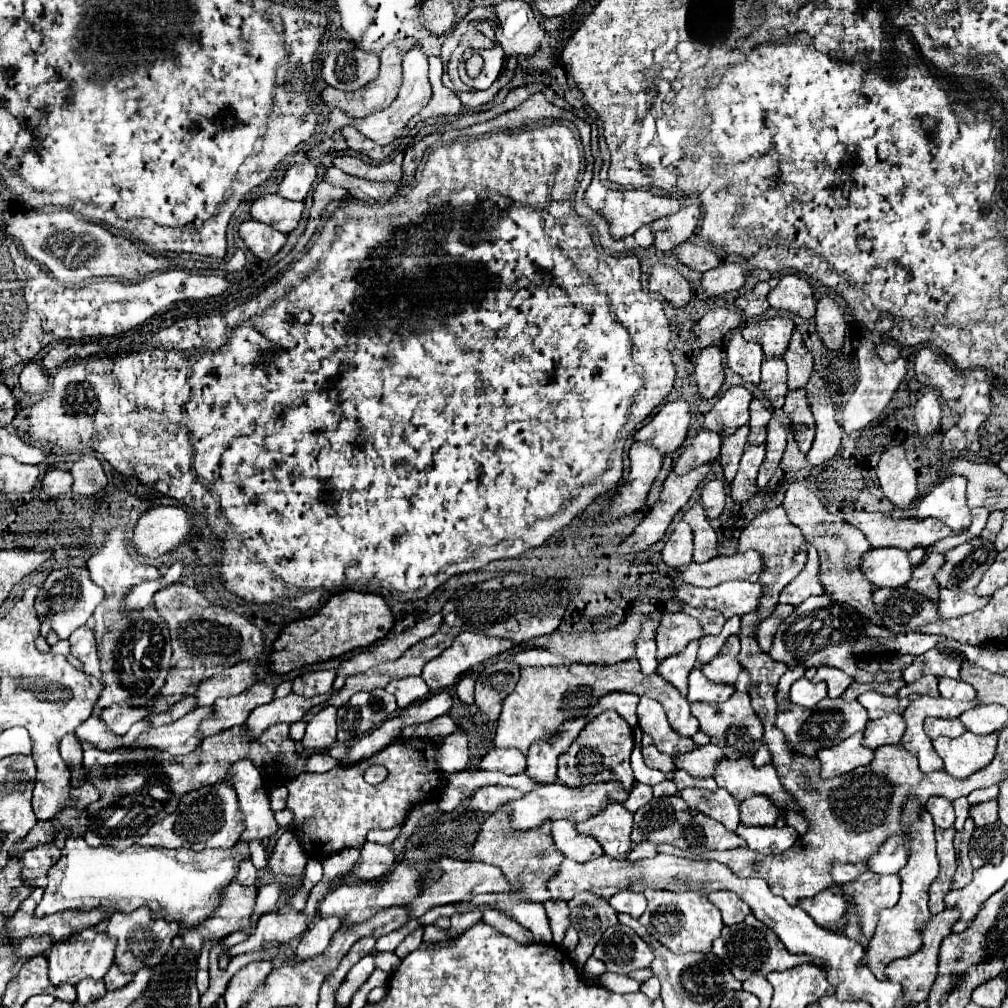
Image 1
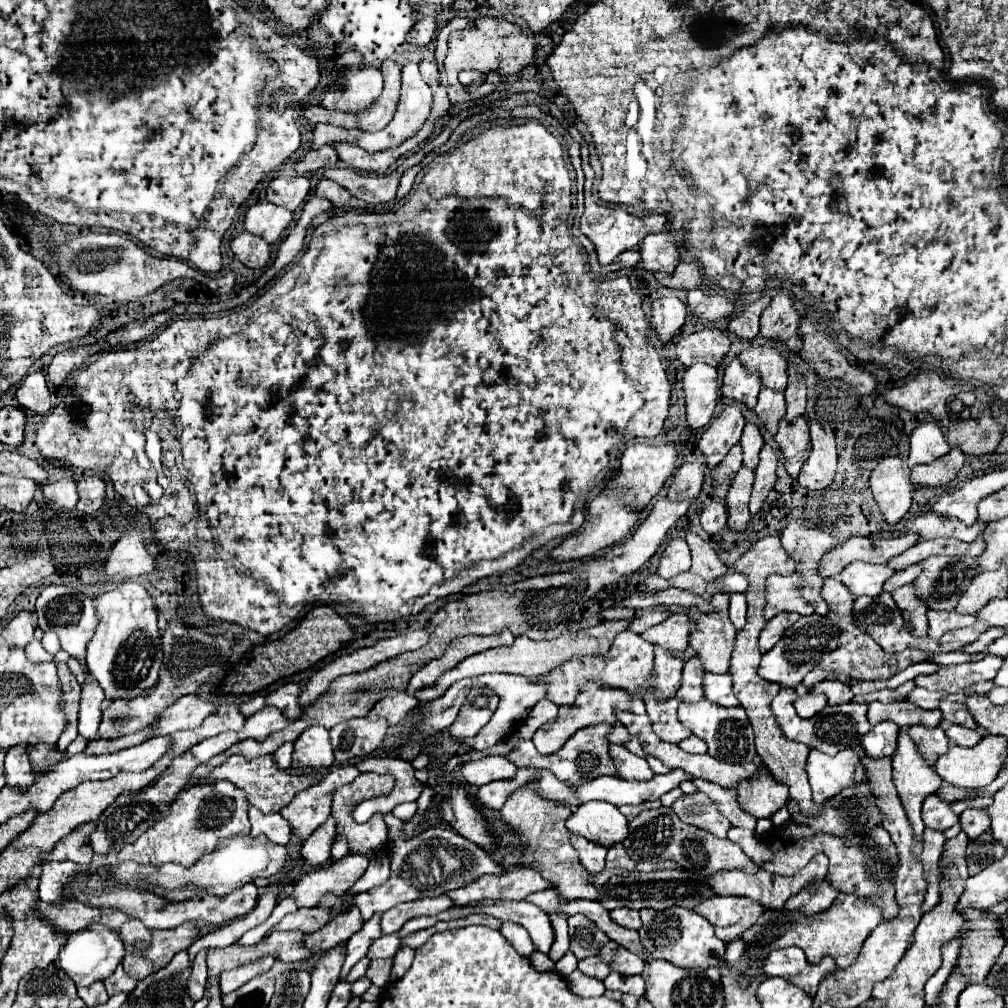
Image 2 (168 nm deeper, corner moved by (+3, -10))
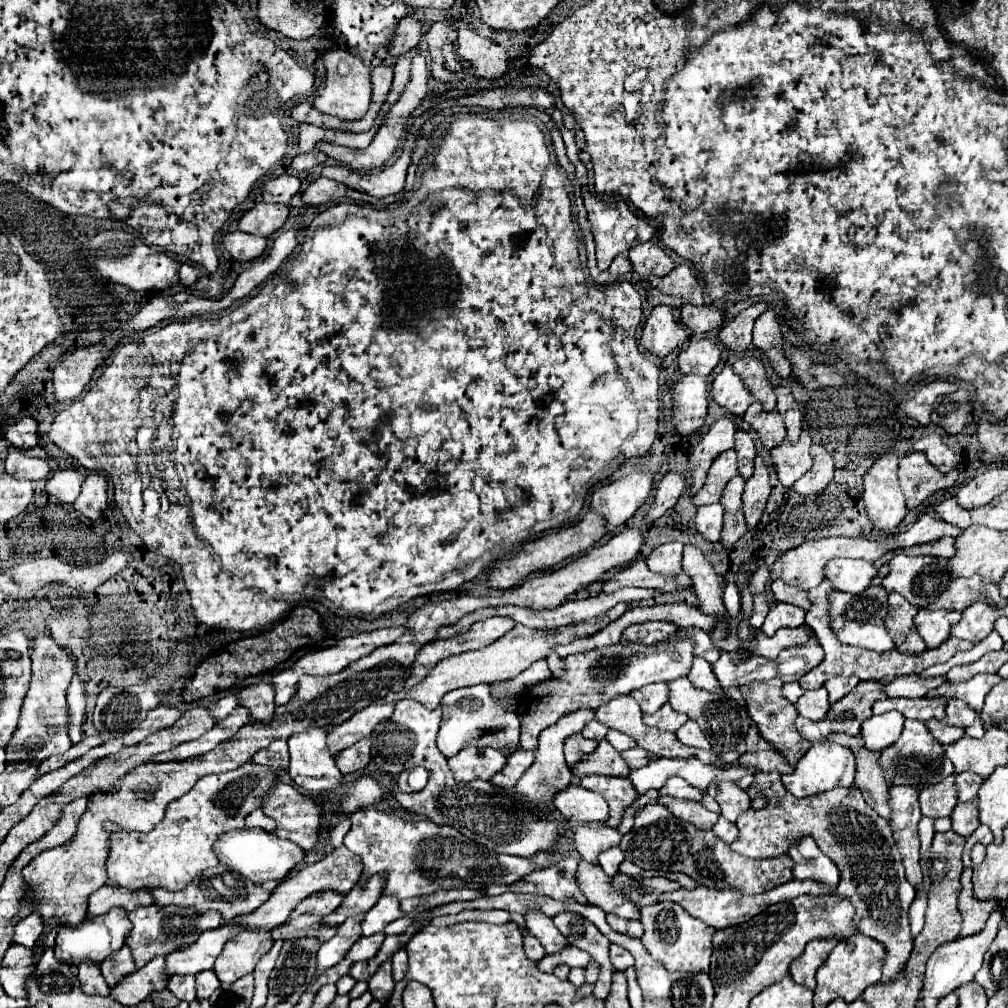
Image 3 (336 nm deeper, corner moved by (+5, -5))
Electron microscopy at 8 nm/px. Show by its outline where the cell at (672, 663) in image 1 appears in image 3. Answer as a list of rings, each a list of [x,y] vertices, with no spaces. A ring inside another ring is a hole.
[[[695,658],[693,660],[693,666],[691,666],[691,672],[687,674],[687,678],[693,682],[693,686],[701,688],[701,690],[709,690],[709,692],[721,692],[721,686],[717,682],[717,678],[713,676],[713,670],[711,670],[711,664],[703,658]]]

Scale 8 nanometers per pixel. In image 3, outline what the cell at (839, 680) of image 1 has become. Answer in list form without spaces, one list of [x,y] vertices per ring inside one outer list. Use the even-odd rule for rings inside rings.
[[[837,676],[837,678],[829,678],[829,682],[825,682],[825,688],[829,692],[829,702],[835,704],[837,700],[841,700],[845,694],[849,694],[855,686],[859,684],[859,680],[855,676]]]

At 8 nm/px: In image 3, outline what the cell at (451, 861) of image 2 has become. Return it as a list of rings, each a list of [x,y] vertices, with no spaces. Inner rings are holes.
[[[361,808],[351,814],[351,830],[345,836],[345,846],[351,852],[357,852],[363,860],[363,874],[359,878],[359,884],[363,886],[369,876],[383,876],[385,878],[385,888],[383,894],[395,896],[399,900],[403,898],[413,898],[413,896],[427,896],[437,890],[449,890],[449,888],[485,888],[489,884],[509,884],[531,870],[537,870],[537,864],[533,864],[529,858],[519,858],[519,856],[507,856],[493,852],[461,834],[459,830],[451,826],[437,826],[431,820],[401,820],[395,814],[381,812],[377,808]]]

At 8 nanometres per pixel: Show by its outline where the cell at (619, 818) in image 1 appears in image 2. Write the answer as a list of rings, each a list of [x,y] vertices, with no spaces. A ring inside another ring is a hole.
[[[603,801],[583,803],[575,813],[571,813],[565,825],[571,833],[595,839],[595,843],[603,843],[605,847],[621,843],[629,831],[627,819],[619,809]]]

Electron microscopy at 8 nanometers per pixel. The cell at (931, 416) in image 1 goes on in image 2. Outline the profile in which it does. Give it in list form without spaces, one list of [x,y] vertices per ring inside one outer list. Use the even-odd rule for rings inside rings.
[[[925,421],[911,435],[911,451],[907,457],[907,465],[915,467],[919,463],[933,463],[935,459],[947,455],[949,451],[951,447],[945,441],[937,423]]]

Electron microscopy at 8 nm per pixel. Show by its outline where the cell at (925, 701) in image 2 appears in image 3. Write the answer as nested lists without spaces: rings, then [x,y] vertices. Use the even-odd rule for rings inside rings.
[[[977,674],[967,682],[961,684],[941,684],[935,690],[929,690],[925,698],[961,698],[965,704],[969,704],[973,710],[981,712],[983,708],[983,700],[987,696],[987,692],[999,682],[1001,678],[997,674]]]

